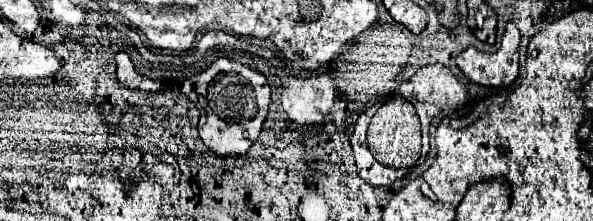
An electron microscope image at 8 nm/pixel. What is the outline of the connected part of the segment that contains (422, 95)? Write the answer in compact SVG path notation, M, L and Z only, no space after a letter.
M432 63L432 65L424 65L420 67L408 81L400 83L392 95L402 95L404 99L408 99L414 107L416 107L416 113L420 117L421 134L422 134L422 150L421 156L418 160L418 165L424 162L430 148L429 136L430 136L430 123L434 119L434 115L438 115L440 111L448 109L448 111L454 111L458 107L462 107L466 103L466 89L462 87L462 83L456 79L456 75L440 65L440 63Z

